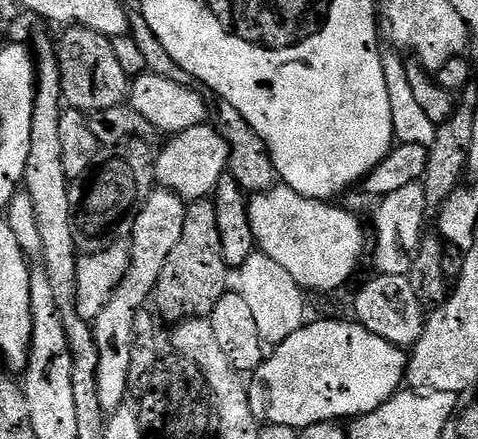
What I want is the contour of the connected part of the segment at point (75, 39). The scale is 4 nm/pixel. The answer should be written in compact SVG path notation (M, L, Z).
M69 26L56 41L57 61L61 71L61 85L68 107L76 112L92 114L99 110L111 110L126 103L131 92L131 77L123 74L115 58L115 50L110 37L99 34L90 28Z

